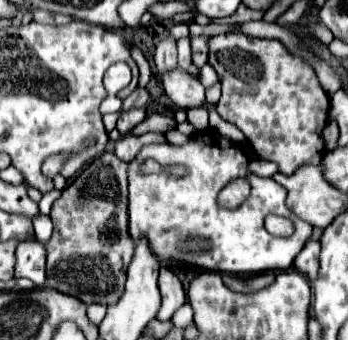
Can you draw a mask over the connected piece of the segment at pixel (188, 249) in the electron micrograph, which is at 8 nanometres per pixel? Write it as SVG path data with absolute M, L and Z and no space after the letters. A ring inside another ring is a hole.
M208 128L206 134L198 132L194 134L188 142L184 144L170 144L170 142L160 142L160 144L146 144L138 156L128 164L128 180L130 180L130 194L128 194L128 232L132 240L148 238L150 250L154 250L156 258L160 262L180 262L194 266L198 270L208 270L208 272L222 272L222 274L262 274L268 270L288 270L296 258L296 254L302 250L304 242L312 234L312 226L306 224L304 220L298 220L290 208L286 206L286 190L278 186L272 178L260 178L250 172L250 160L248 156L236 146L226 136L220 136L218 130ZM146 158L154 158L160 166L184 166L188 172L186 176L178 178L174 174L148 174L140 176L140 162ZM236 178L246 178L248 184L252 186L250 196L240 204L238 208L230 210L218 204L218 194L220 190L230 184ZM266 214L278 214L286 216L294 222L296 230L290 238L276 238L266 232L264 228L264 216Z

